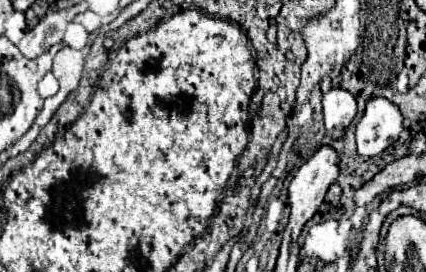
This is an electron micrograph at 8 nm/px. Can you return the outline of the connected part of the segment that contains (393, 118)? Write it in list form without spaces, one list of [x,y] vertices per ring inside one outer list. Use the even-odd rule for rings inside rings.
[[[372,98],[362,120],[356,124],[356,148],[360,156],[372,158],[392,146],[402,132],[402,114],[386,98]]]

